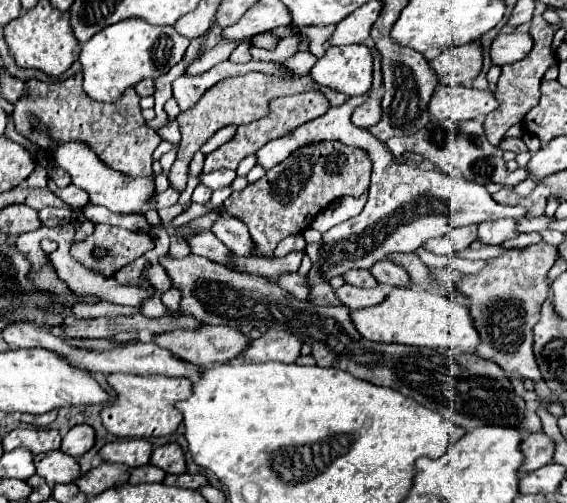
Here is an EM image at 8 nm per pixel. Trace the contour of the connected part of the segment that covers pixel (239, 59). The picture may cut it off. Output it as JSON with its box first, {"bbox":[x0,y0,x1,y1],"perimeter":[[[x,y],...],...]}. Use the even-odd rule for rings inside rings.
{"bbox":[229,43,252,63],"perimeter":[[[241,43],[235,48],[235,51],[229,55],[229,60],[233,63],[247,63],[252,59],[249,52],[249,43]]]}

